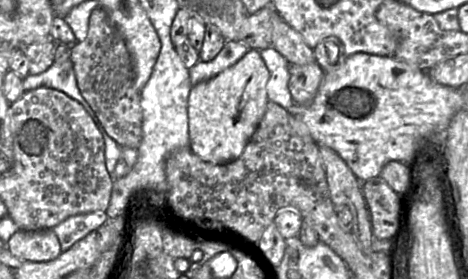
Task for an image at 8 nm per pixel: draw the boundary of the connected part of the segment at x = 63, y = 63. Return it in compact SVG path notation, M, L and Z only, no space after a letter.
M60 44L56 49L54 64L46 71L37 75L28 75L23 79L25 92L41 86L64 92L74 100L81 103L85 109L94 116L86 100L82 96L76 77L68 77L67 72L73 67L70 59L70 50L74 44Z

